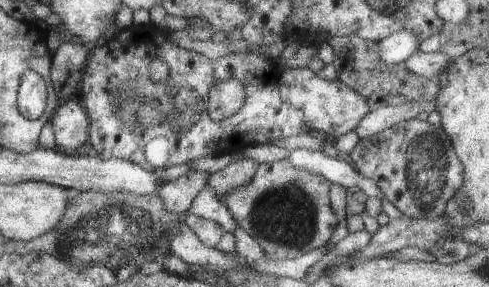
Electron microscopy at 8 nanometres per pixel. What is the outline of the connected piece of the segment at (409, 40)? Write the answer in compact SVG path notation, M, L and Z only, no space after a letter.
M402 30L392 32L385 39L376 41L377 52L380 59L386 65L394 65L404 61L406 56L418 49L418 38L412 36L412 32Z

